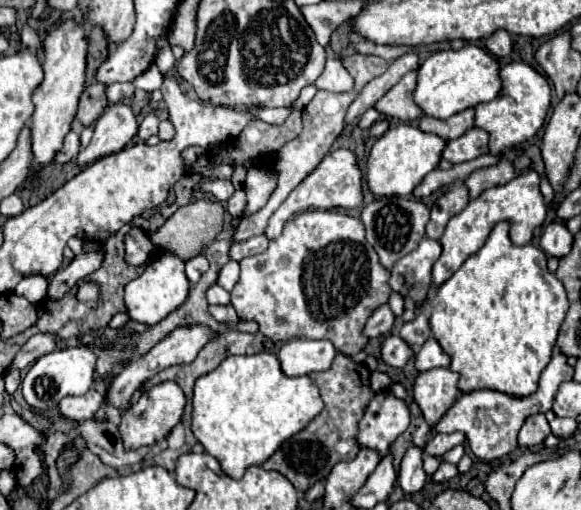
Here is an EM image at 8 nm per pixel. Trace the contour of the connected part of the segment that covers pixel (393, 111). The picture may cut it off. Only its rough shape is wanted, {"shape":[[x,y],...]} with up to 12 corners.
{"shape":[[417,72],[405,74],[375,110],[401,122],[421,118],[413,102]]}

